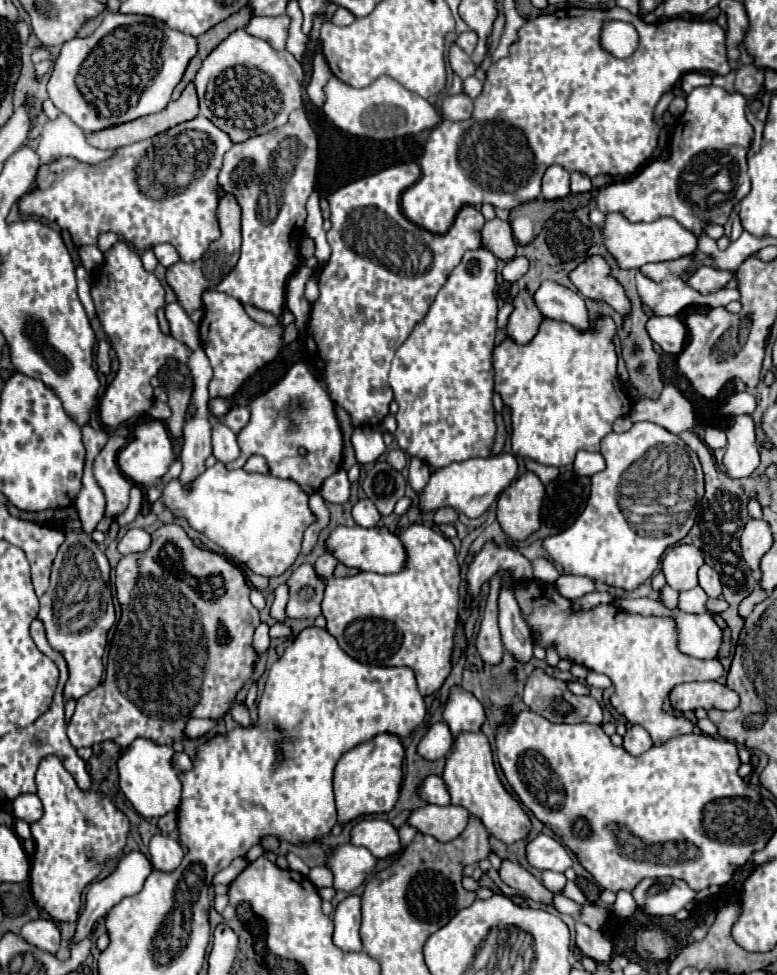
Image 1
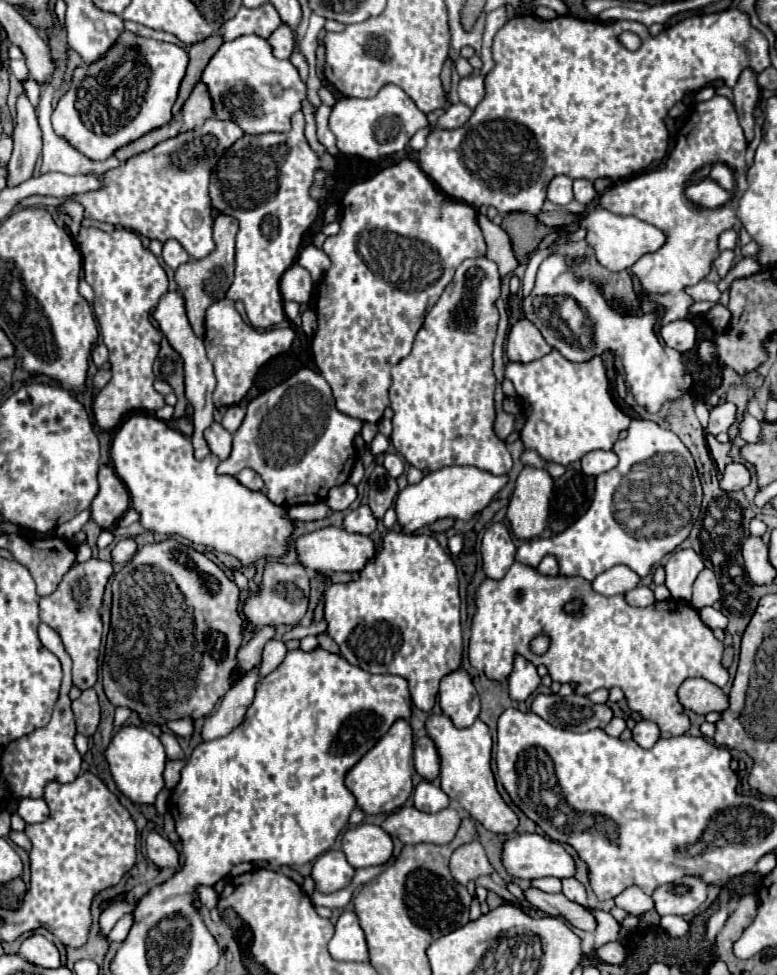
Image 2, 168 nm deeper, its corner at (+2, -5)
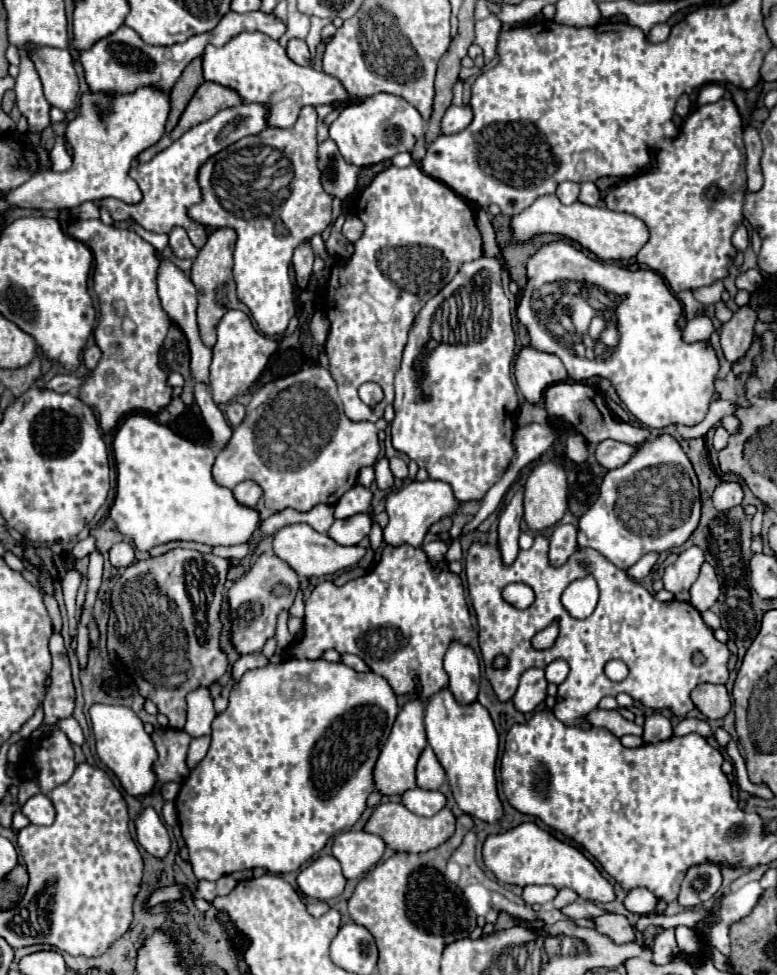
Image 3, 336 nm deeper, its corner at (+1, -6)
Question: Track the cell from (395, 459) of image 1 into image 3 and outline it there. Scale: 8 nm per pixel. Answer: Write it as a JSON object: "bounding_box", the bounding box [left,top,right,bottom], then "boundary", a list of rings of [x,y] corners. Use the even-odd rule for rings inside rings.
{"bounding_box":[390,458,408,480],"boundary":[[[390,458],[390,470],[392,470],[392,474],[396,478],[404,480],[408,476],[408,466],[406,466],[406,462],[402,458]]]}

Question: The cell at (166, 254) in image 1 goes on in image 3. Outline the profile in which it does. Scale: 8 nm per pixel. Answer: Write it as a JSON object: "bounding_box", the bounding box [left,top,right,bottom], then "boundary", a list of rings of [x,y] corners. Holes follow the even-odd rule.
{"bounding_box":[170,228,198,260],"boundary":[[[176,228],[176,230],[170,232],[170,248],[172,248],[176,258],[190,258],[190,260],[194,260],[196,254],[198,254],[198,250],[190,244],[184,228]]]}

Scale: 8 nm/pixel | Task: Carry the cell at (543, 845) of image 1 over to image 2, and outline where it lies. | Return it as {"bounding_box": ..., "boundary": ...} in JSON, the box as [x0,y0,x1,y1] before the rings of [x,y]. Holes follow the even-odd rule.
{"bounding_box":[501,833,577,881],"boundary":[[[523,833],[523,835],[515,835],[515,837],[507,839],[501,847],[501,863],[511,877],[529,879],[529,881],[541,879],[541,877],[565,879],[565,877],[573,877],[577,871],[573,857],[563,849],[563,845],[543,837],[539,833]]]}

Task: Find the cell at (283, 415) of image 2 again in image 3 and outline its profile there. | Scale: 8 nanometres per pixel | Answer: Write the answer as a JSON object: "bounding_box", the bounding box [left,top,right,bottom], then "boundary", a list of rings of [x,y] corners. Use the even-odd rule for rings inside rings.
{"bounding_box":[212,366,380,512],"boundary":[[[306,366],[296,374],[272,381],[272,388],[262,386],[246,408],[244,422],[234,430],[228,446],[216,456],[212,476],[220,486],[234,488],[238,482],[250,478],[264,490],[266,508],[272,512],[294,508],[308,512],[316,504],[334,506],[340,496],[356,484],[358,472],[364,466],[372,466],[380,452],[378,430],[372,422],[352,422],[342,410],[342,402],[336,394],[336,384],[324,366]]]}

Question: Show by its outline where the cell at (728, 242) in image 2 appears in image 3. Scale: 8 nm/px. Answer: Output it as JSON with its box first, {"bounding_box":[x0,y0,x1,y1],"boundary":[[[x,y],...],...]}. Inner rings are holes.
{"bounding_box":[732,226,748,250],"boundary":[[[740,226],[736,232],[734,232],[734,236],[732,236],[732,246],[736,248],[736,250],[746,250],[746,246],[748,246],[748,232],[746,232],[746,228],[744,226]]]}

